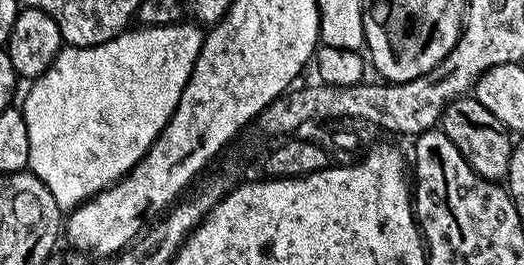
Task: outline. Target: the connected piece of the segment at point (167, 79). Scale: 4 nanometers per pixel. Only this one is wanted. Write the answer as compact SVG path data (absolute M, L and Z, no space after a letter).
M183 25L128 28L113 40L96 46L64 45L55 58L55 63L42 76L30 83L31 91L28 92L27 99L21 103L25 124L29 124L29 170L43 181L45 188L49 188L49 192L53 192L53 200L57 200L60 210L64 212L74 210L82 202L101 193L102 190L106 190L107 187L127 175L143 159L148 148L158 140L161 131L167 127L167 121L173 116L181 100L181 92L193 72L195 61L203 47L204 31L198 25L195 25L196 27Z

